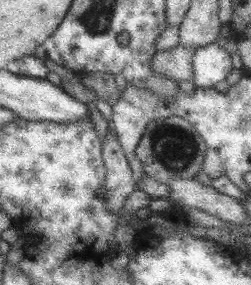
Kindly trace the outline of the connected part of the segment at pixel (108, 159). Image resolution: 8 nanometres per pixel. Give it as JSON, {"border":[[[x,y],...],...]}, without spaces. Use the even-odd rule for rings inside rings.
{"border":[[[107,129],[102,143],[102,161],[106,170],[104,185],[108,211],[121,214],[121,206],[126,196],[136,190],[134,176],[118,138],[113,130]]]}

